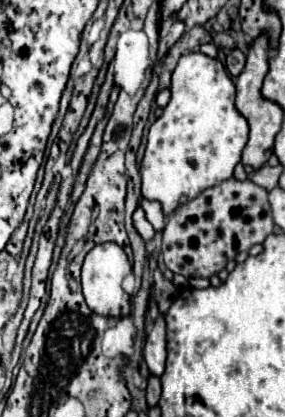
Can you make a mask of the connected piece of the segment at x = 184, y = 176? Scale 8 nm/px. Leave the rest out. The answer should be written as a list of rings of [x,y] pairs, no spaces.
[[[202,53],[182,55],[170,89],[172,99],[150,127],[140,165],[142,197],[158,201],[164,217],[178,209],[182,197],[194,199],[206,187],[230,179],[248,141],[248,121],[234,105],[234,81],[218,59]]]

